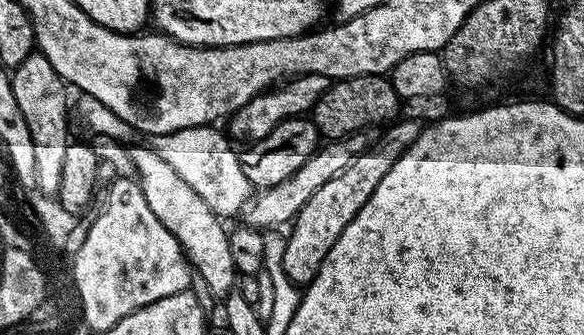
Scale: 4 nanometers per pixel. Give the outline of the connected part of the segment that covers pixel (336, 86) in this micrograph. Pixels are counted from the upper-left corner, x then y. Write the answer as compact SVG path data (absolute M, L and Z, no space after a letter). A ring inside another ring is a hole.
M384 74L351 76L334 81L315 103L311 117L322 139L345 138L360 130L384 127L402 113L403 99L397 95L392 81Z

